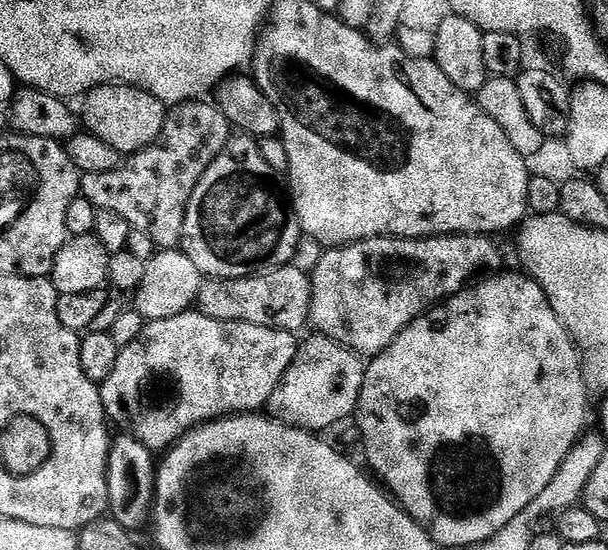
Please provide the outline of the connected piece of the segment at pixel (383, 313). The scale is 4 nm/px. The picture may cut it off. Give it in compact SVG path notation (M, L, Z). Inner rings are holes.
M460 233L457 235L439 235L437 237L373 237L367 241L354 241L350 245L339 245L330 247L322 254L319 265L315 267L310 277L310 286L312 287L312 307L310 308L309 324L315 325L317 332L321 336L332 339L344 347L348 347L353 353L369 359L383 353L395 339L409 327L412 322L433 309L435 305L446 301L449 297L454 297L460 291L469 289L471 285L499 272L503 268L502 253L498 250L497 240L491 239L486 235L471 235L469 233Z

